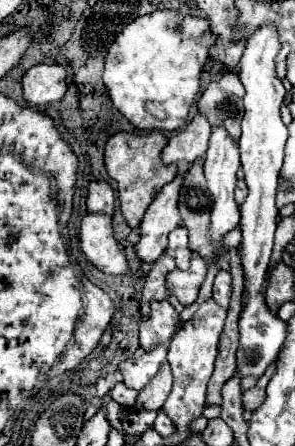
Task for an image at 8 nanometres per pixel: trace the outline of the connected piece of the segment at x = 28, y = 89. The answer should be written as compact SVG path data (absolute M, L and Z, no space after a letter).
M39 64L23 76L23 96L31 104L47 104L61 100L67 92L67 70L59 64Z

